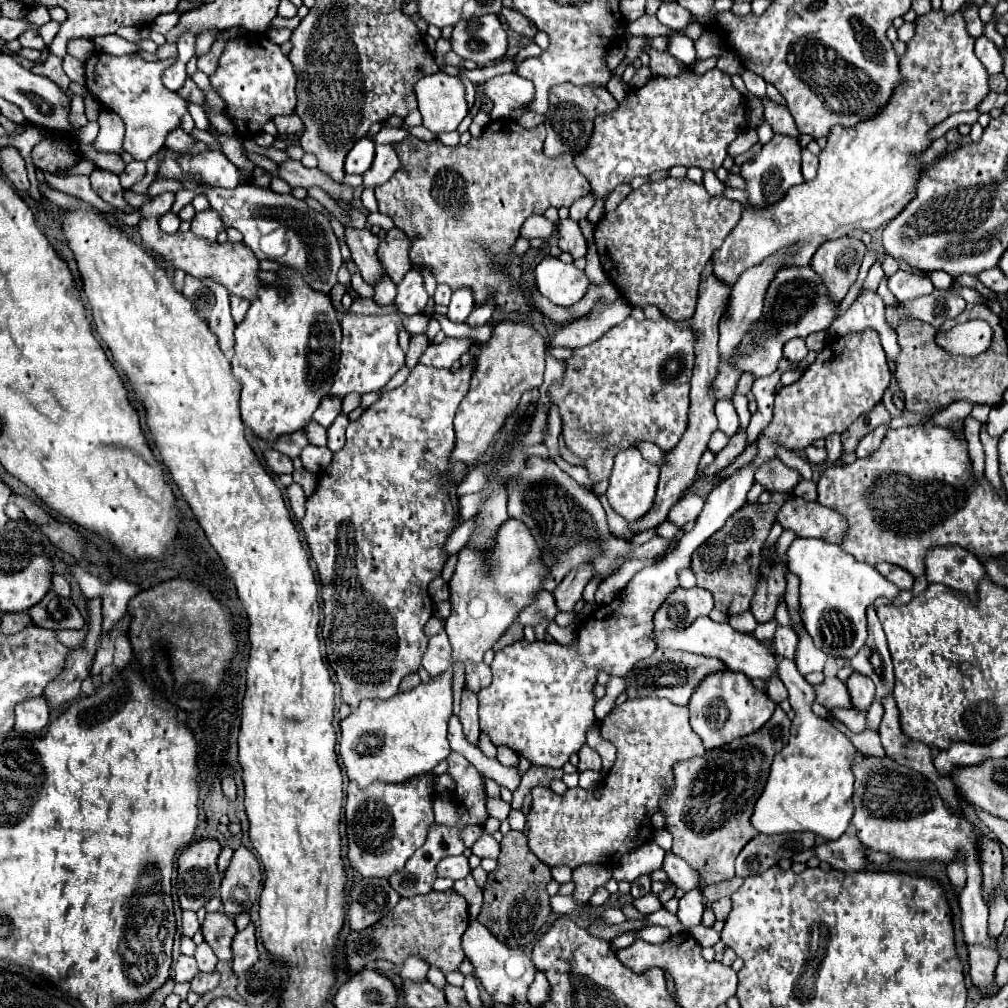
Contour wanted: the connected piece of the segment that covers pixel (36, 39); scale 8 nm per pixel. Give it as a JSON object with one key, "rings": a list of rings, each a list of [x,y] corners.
{"rings":[[[27,29],[23,35],[19,35],[19,43],[21,43],[23,47],[29,47],[29,49],[39,49],[39,51],[45,47],[45,43],[43,43],[43,39],[39,37],[37,29]]]}

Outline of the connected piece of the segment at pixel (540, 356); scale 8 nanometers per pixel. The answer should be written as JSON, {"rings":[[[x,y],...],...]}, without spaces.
{"rings":[[[501,321],[495,325],[487,343],[479,343],[475,369],[471,375],[469,391],[463,397],[455,415],[455,449],[451,463],[475,465],[491,445],[503,419],[515,411],[521,395],[527,389],[541,387],[545,369],[545,337],[527,323]]]}

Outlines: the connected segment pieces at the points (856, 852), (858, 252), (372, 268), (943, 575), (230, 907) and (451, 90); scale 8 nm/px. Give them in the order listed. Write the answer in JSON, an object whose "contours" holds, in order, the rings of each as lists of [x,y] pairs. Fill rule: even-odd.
{"contours":[[[[845,833],[841,839],[837,841],[825,841],[813,847],[815,857],[819,861],[829,863],[833,869],[841,869],[841,871],[857,871],[857,869],[865,869],[867,861],[865,861],[865,847],[863,843],[859,843],[859,839],[851,833]]],[[[841,237],[823,243],[815,251],[811,267],[823,275],[823,283],[827,283],[833,299],[843,299],[847,295],[847,289],[855,283],[865,249],[867,247],[861,239]]],[[[345,225],[345,243],[351,249],[351,259],[357,263],[361,277],[373,285],[381,275],[381,265],[377,259],[379,239],[369,229],[353,229]]],[[[931,547],[925,557],[925,577],[975,597],[977,581],[983,579],[983,565],[963,547]]],[[[239,847],[233,853],[229,867],[225,869],[221,883],[225,913],[235,917],[237,913],[249,911],[261,893],[261,879],[261,865],[257,857],[247,847]]],[[[439,71],[421,77],[415,85],[415,95],[423,125],[435,135],[455,131],[467,115],[463,83],[453,75]]]]}

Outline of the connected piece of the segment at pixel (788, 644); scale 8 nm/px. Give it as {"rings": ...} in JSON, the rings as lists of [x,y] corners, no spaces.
{"rings":[[[777,627],[775,639],[773,639],[773,647],[775,647],[775,651],[779,655],[783,655],[787,659],[795,659],[797,643],[799,643],[799,637],[791,627]]]}

